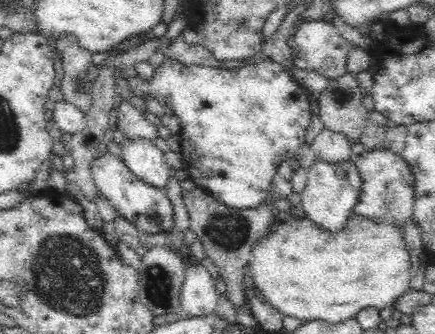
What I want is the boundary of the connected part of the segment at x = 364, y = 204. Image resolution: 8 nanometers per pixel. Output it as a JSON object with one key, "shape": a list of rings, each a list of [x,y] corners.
{"shape":[[[380,147],[365,151],[354,158],[354,163],[362,175],[362,194],[354,212],[360,216],[374,217],[376,221],[388,221],[403,227],[412,220],[414,204],[414,175],[410,163],[400,155]]]}

